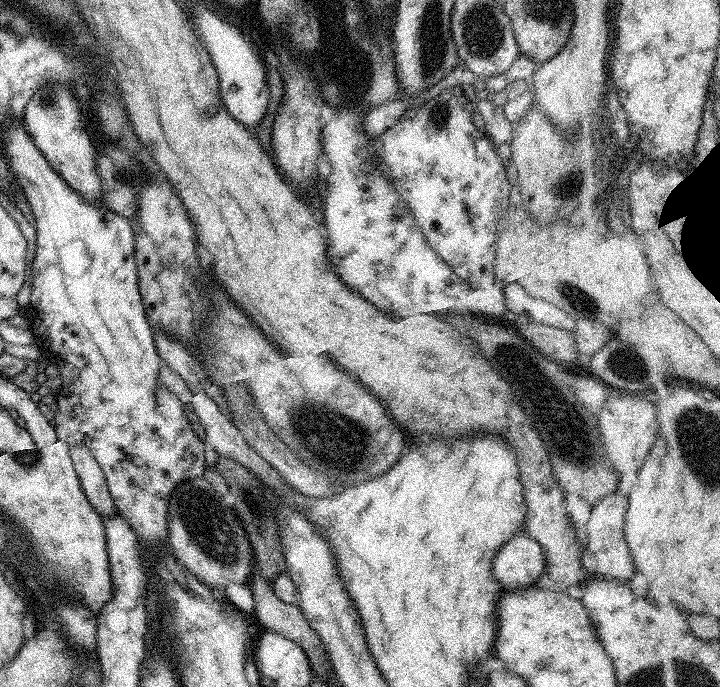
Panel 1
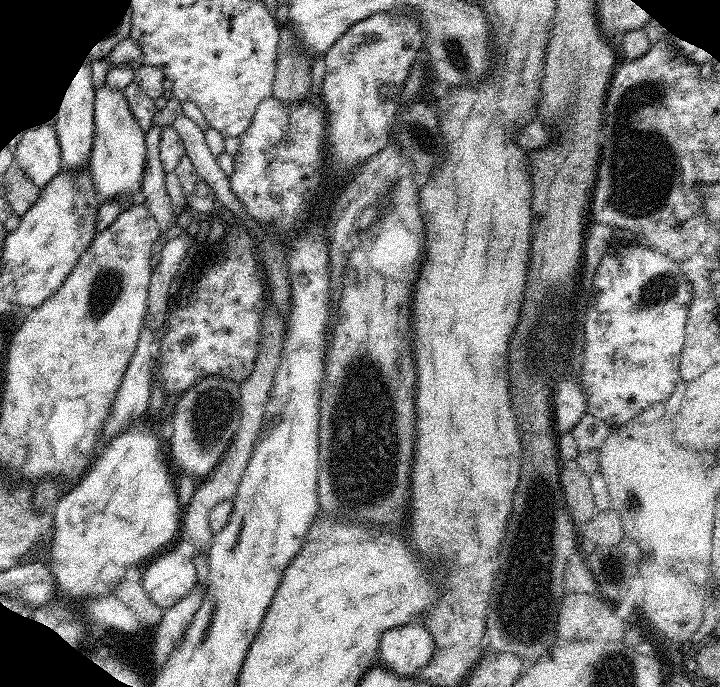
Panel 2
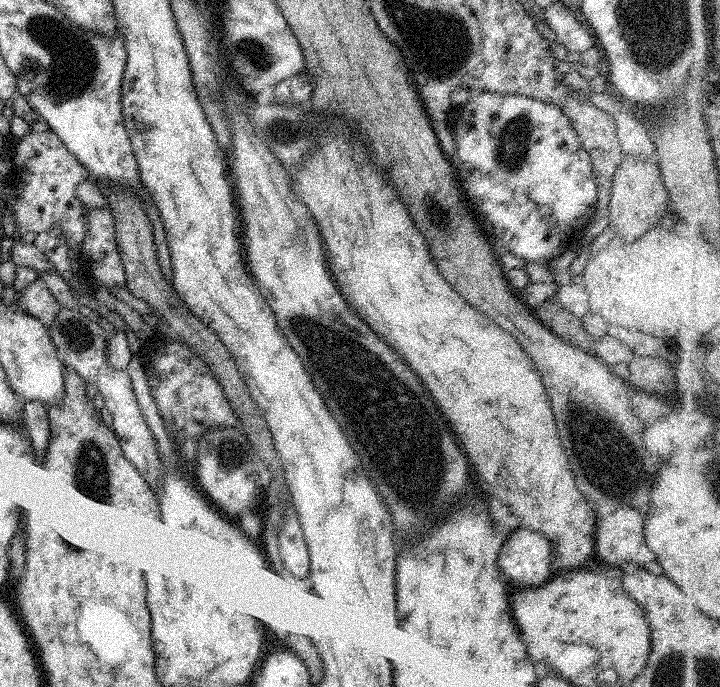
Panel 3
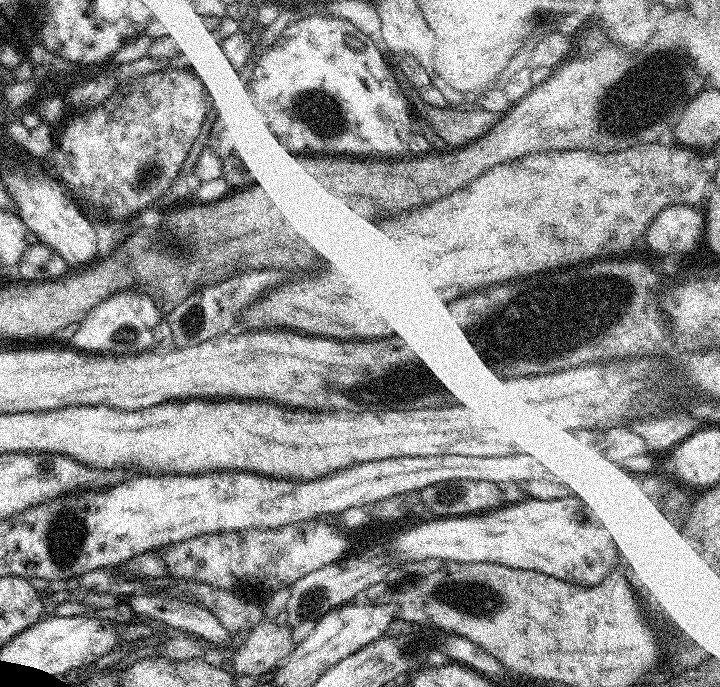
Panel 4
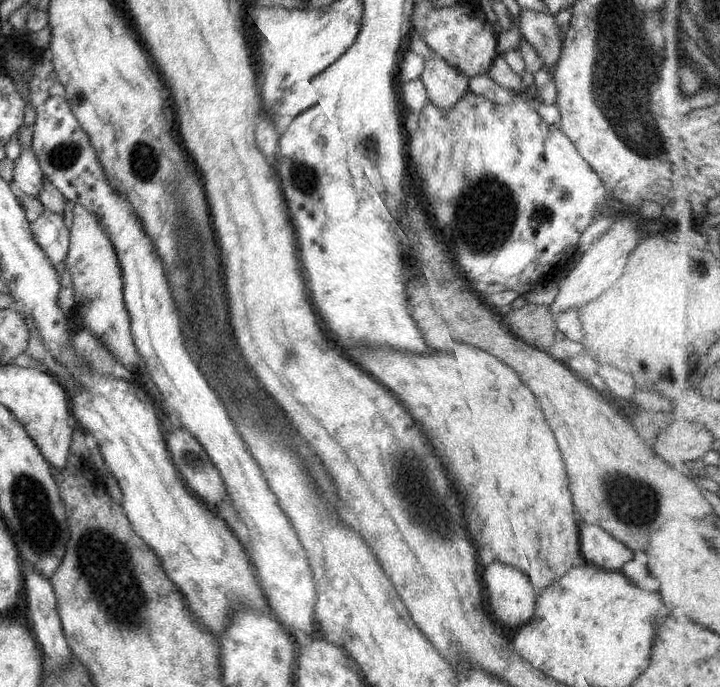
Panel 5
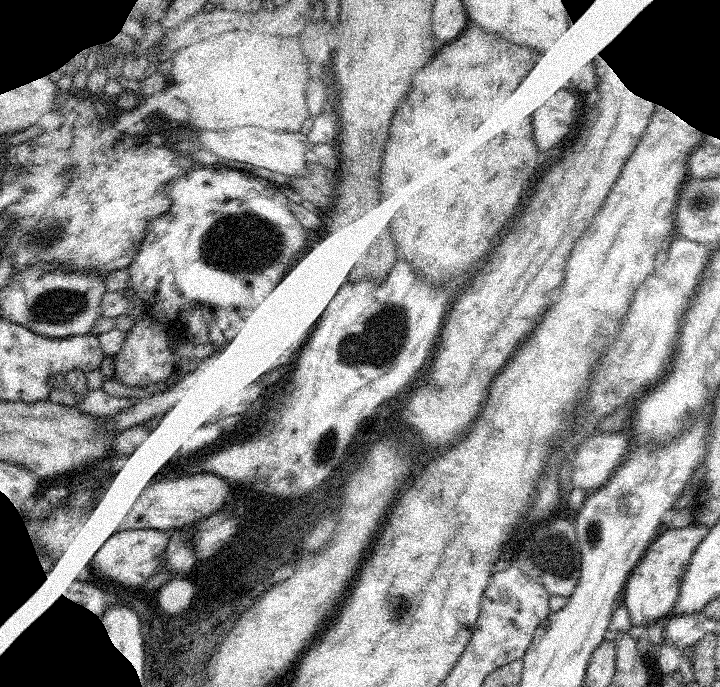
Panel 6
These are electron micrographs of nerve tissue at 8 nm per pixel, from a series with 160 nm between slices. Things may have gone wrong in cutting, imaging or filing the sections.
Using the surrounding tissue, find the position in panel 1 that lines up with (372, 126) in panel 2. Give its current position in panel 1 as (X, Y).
(113, 200)

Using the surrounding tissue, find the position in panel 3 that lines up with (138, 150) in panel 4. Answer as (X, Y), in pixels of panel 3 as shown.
(449, 32)

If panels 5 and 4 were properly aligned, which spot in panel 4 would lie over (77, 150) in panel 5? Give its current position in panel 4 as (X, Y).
(77, 533)

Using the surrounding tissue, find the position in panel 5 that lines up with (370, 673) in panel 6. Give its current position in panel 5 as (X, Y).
(126, 133)

